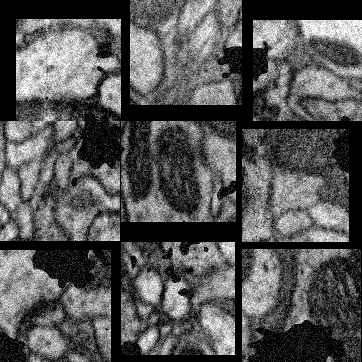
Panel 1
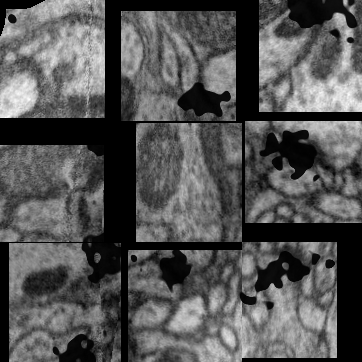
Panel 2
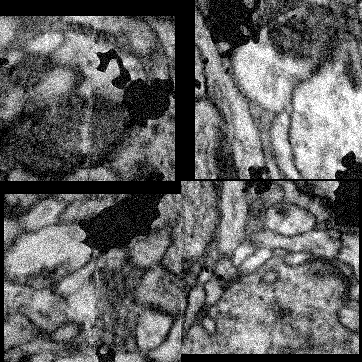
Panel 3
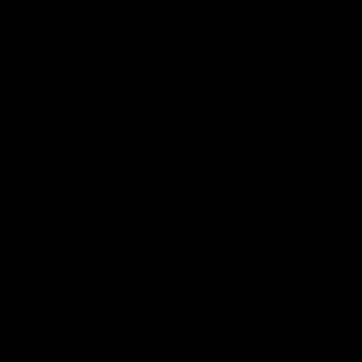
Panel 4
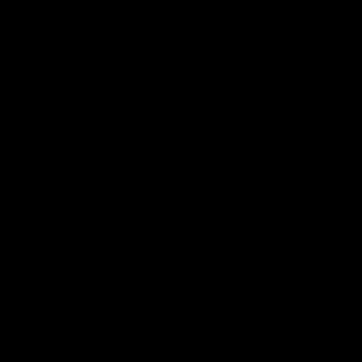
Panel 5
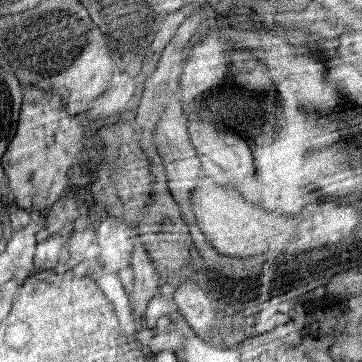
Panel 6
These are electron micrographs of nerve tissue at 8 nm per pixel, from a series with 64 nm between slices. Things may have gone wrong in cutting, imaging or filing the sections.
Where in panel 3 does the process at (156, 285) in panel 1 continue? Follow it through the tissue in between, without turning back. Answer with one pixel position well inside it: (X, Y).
(197, 295)

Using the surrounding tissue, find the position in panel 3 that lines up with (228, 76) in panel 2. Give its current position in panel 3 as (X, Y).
(253, 65)

